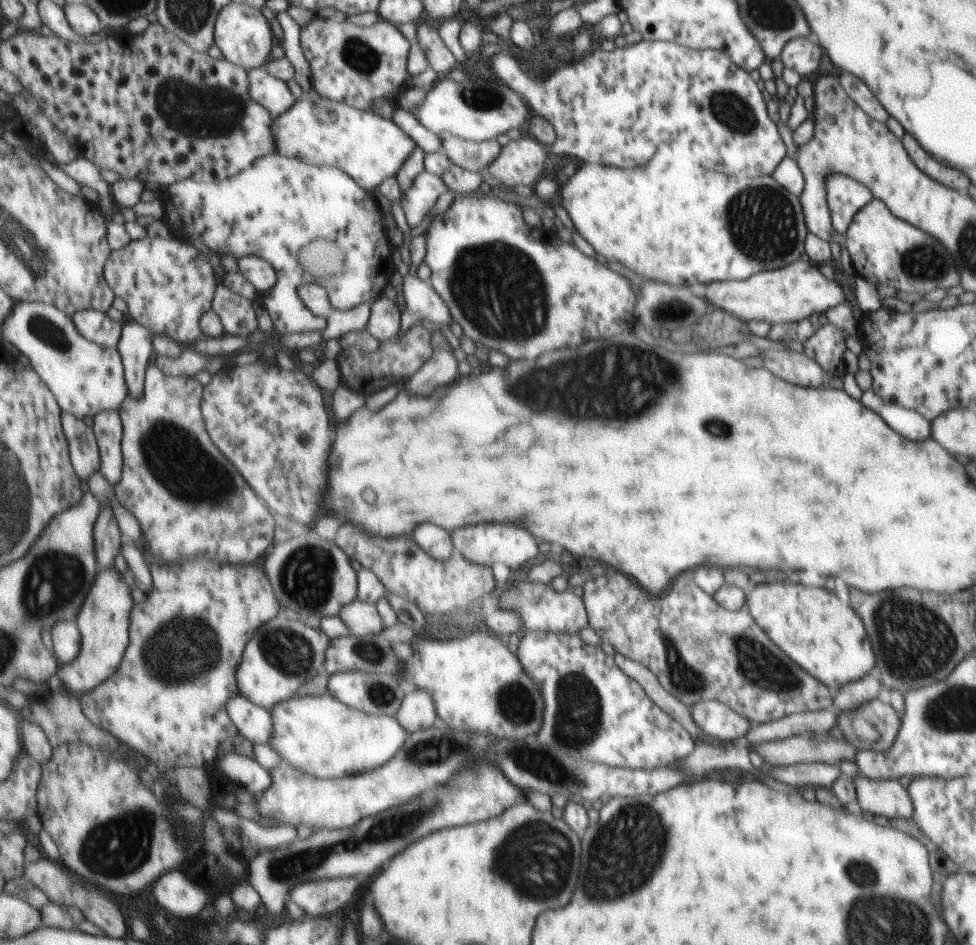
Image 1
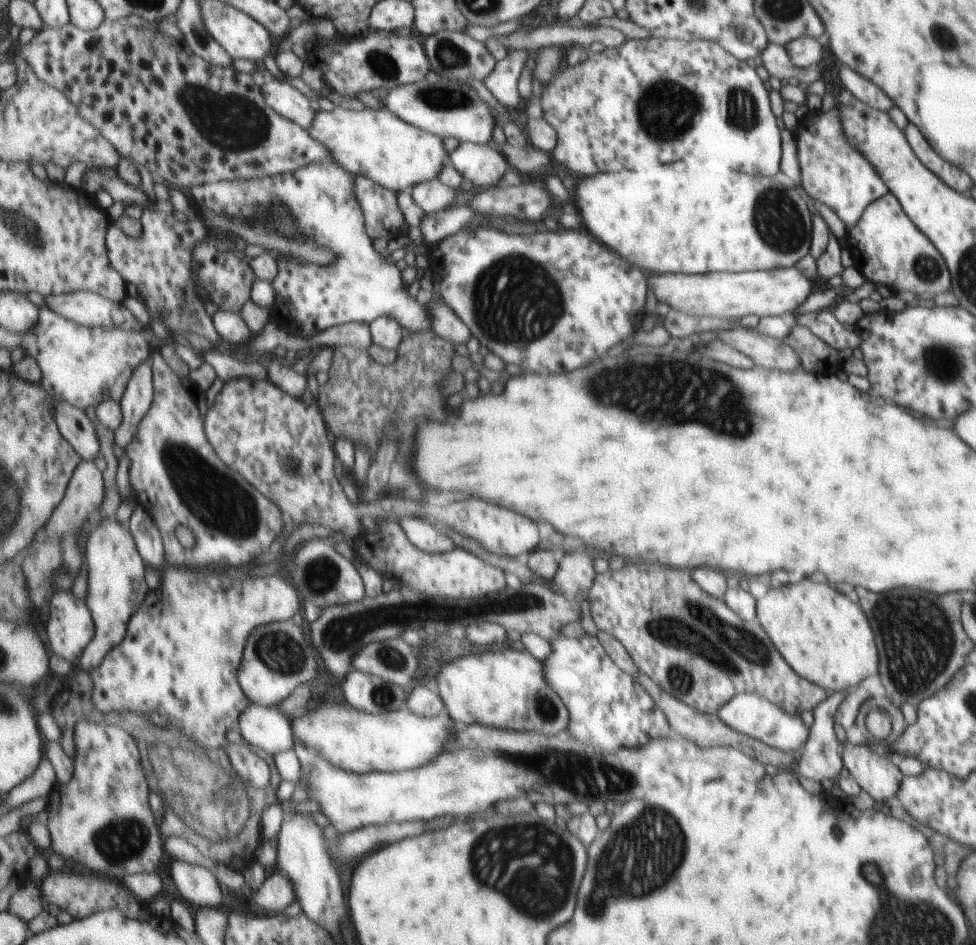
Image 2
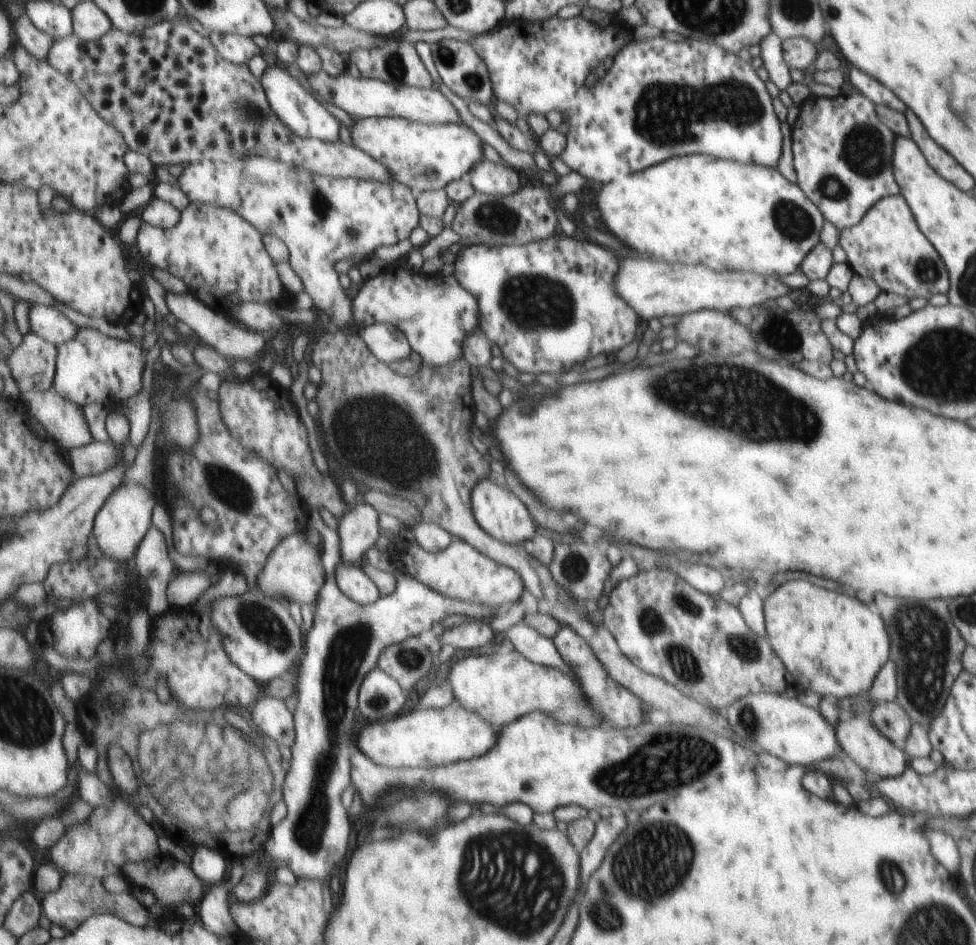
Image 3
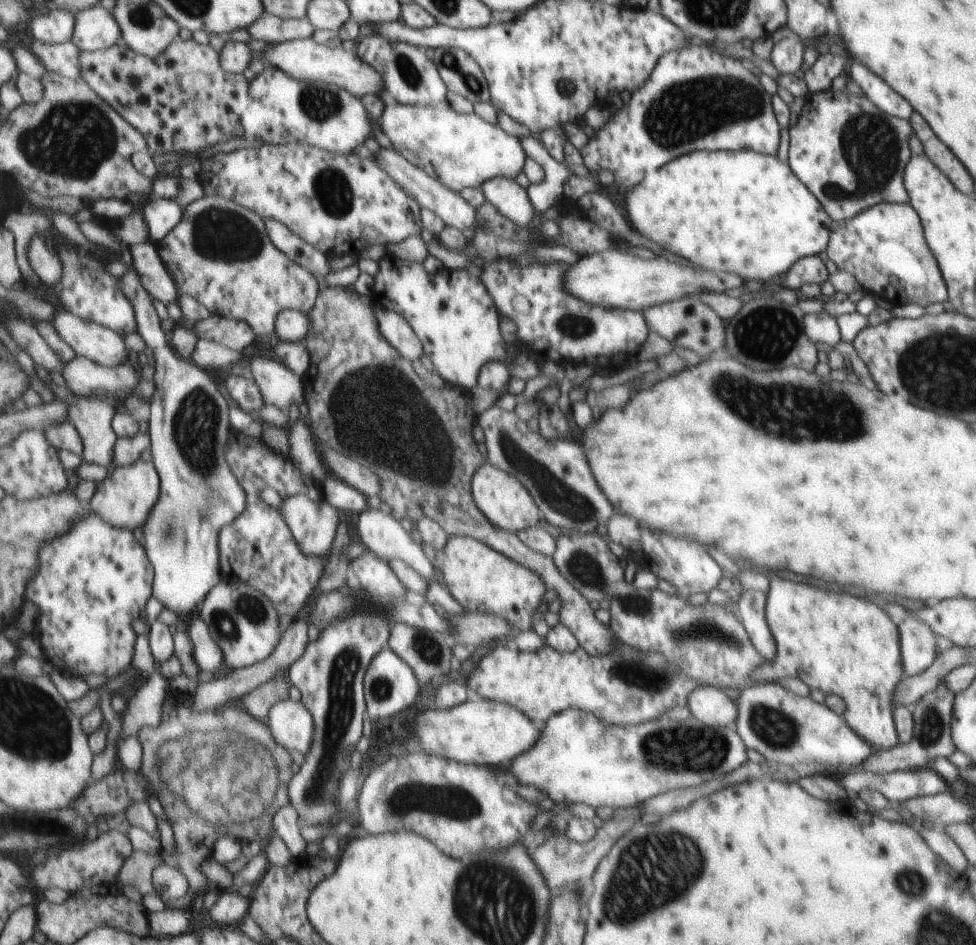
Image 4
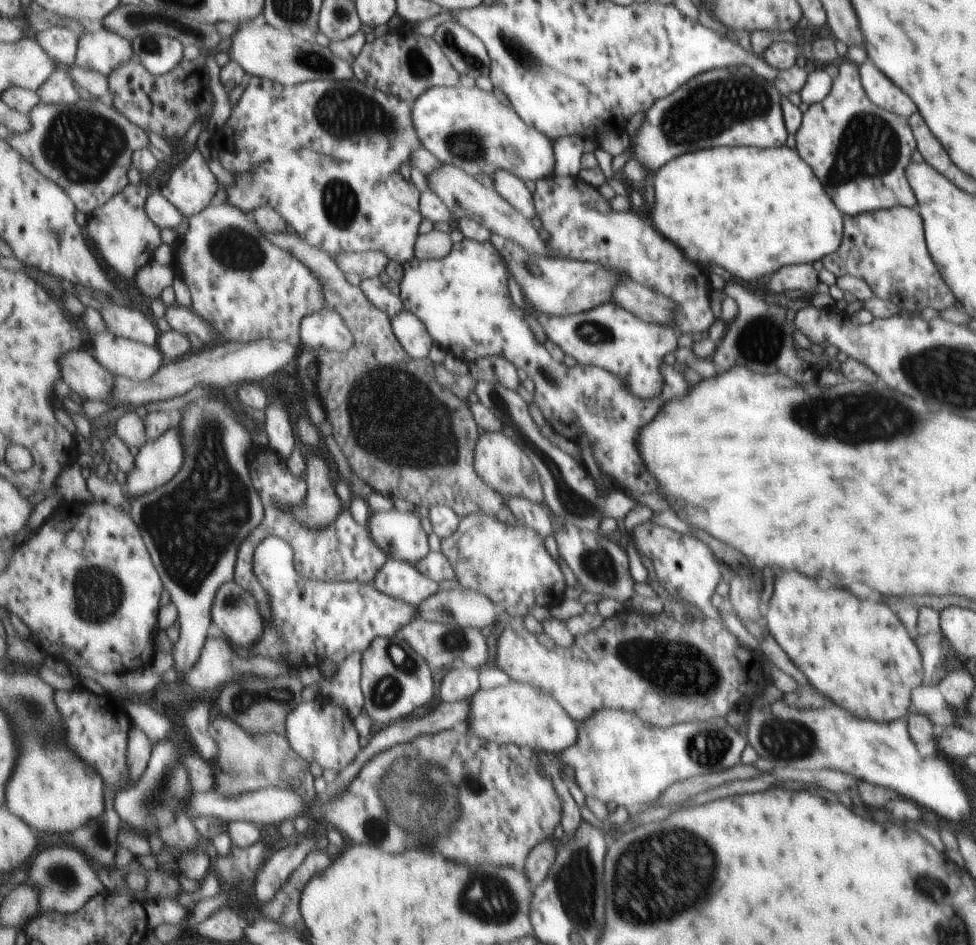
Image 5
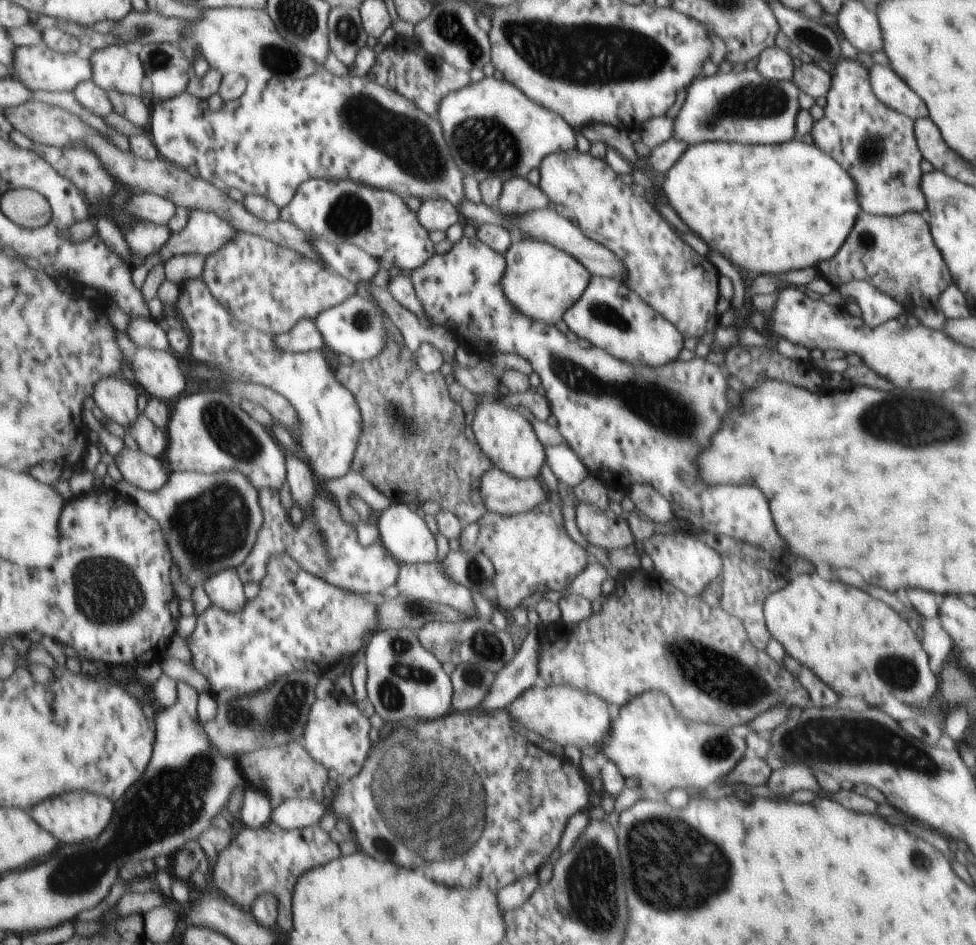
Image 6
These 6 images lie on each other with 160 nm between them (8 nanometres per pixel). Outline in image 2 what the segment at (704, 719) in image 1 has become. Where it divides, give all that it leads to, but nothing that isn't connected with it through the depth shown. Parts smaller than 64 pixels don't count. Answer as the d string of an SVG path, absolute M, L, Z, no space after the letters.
M743 693L741 696L734 696L727 704L723 704L715 716L731 730L760 740L767 748L781 749L782 751L801 751L809 738L809 728L803 725L799 716L793 717L786 710L779 709L774 702L768 701L765 697L757 696L753 693Z

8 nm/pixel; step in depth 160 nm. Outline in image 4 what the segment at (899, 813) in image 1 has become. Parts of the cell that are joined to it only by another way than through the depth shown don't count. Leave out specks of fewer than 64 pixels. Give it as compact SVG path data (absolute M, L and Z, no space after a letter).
M771 576L764 615L776 651L767 678L796 678L810 690L835 694L845 703L843 720L875 750L886 751L898 743L891 722L891 692L901 678L903 659L900 636L885 612L869 600L819 590L803 582Z

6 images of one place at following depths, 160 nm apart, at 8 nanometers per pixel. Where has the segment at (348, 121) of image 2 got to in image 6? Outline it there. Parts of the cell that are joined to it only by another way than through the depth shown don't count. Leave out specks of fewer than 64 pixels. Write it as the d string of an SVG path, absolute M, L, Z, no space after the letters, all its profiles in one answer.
M485 77L476 83L469 83L462 89L451 91L442 98L437 118L442 124L450 154L465 175L473 177L478 183L486 178L499 177L508 181L514 176L525 177L549 156L558 152L569 152L575 146L575 136L571 124L559 113L538 105L513 83L493 77Z

